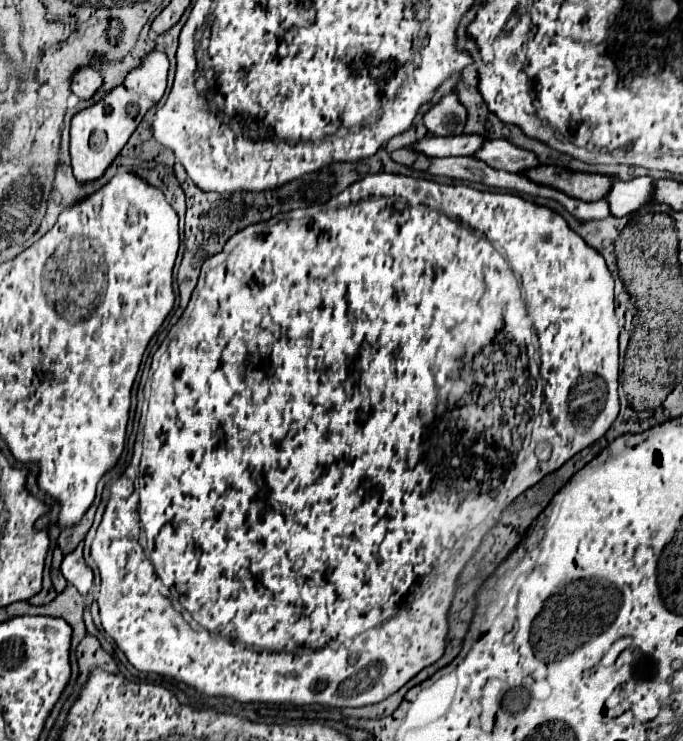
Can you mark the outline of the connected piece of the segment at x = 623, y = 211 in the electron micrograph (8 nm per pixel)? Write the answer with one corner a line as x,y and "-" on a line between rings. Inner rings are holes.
634,177
630,181
614,183
610,193
606,195
612,215
624,217
646,207
652,201
652,183
652,177

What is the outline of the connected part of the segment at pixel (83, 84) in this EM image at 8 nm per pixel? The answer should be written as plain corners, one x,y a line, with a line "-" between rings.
82,67
80,71
76,71
76,75
72,75
72,91
80,99
92,97
94,91
100,87
100,83
102,83
102,77
92,67

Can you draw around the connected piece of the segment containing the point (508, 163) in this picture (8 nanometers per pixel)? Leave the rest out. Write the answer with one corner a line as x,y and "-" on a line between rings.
490,139
480,151
474,153
474,157
486,161
494,169
504,169
510,173
522,173
528,171
528,167
540,165
538,155
524,151
522,147
512,147
508,139

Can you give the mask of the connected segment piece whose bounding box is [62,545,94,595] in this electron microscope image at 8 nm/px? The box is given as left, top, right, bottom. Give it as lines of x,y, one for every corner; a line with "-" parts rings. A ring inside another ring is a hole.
78,545
70,555
64,557
62,561
62,575
66,577
66,581
70,585
74,585
82,595
86,595
92,587
94,581
94,573
92,569
84,563
82,557
82,545

